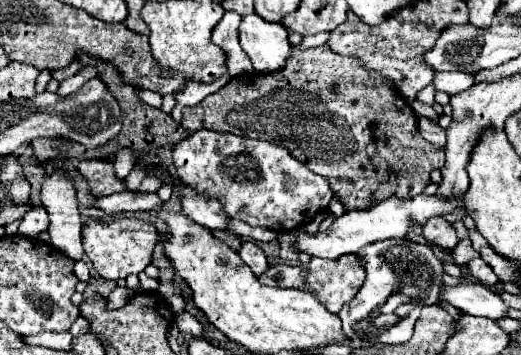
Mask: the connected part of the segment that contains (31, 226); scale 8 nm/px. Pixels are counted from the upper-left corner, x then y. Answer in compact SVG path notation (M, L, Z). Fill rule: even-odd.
M32 206L22 218L22 228L18 228L18 234L34 238L38 232L46 228L48 228L48 216L46 216L44 206Z

